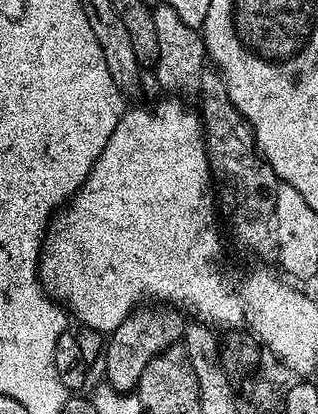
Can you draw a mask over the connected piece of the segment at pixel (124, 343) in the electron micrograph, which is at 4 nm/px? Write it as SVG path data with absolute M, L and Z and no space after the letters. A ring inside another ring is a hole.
M140 307L131 312L130 315L119 324L105 341L105 358L107 357L107 381L110 388L116 389L119 393L130 394L138 386L141 379L141 371L153 363L157 355L161 355L169 347L180 344L183 339L183 333L186 331L188 322L184 314L174 307L155 307L159 309L147 309Z

